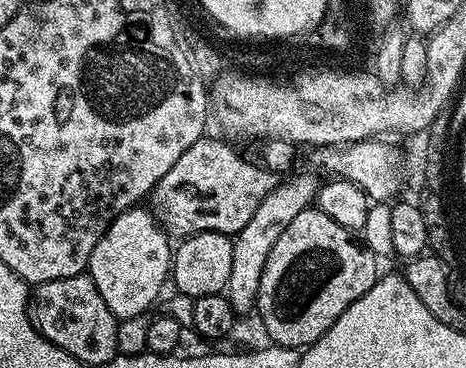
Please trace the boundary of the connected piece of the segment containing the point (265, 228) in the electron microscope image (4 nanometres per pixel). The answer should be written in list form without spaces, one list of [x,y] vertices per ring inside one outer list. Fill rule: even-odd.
[[[310,173],[296,175],[284,183],[275,184],[275,187],[265,195],[264,200],[257,206],[256,212],[244,229],[238,231],[238,234],[233,238],[231,276],[224,294],[235,314],[242,315],[242,313],[249,310],[251,312],[255,308],[260,277],[263,276],[264,263],[268,259],[268,253],[271,252],[272,246],[276,245],[280,234],[288,229],[293,218],[297,214],[309,210],[317,198],[319,186],[319,179],[317,180]]]

